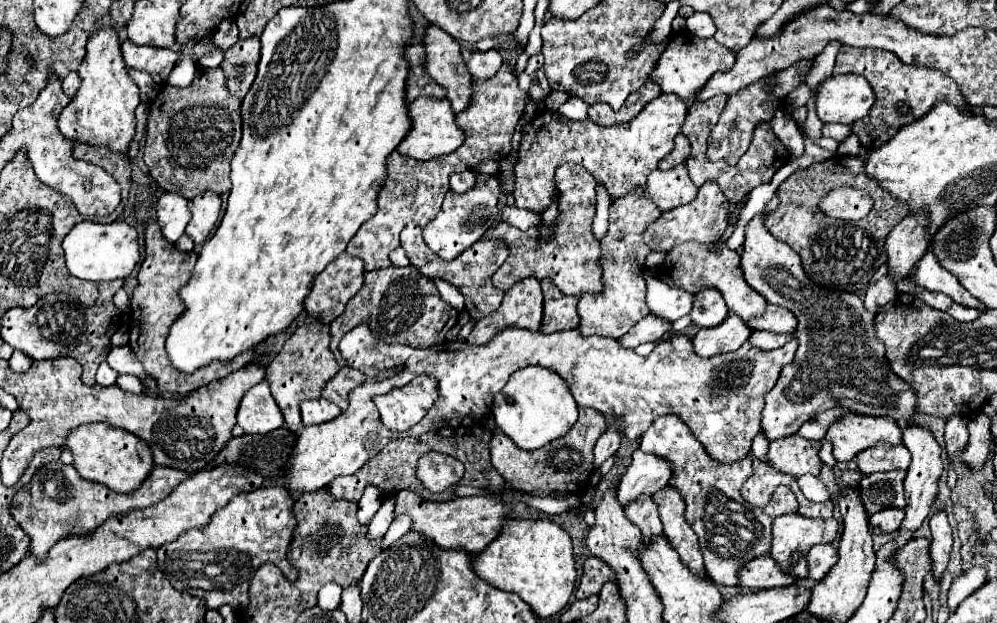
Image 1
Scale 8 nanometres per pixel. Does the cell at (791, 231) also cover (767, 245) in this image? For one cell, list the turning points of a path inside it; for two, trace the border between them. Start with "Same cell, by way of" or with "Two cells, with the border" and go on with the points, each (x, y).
Two cells, with the border (765, 215), (763, 220), (767, 230), (777, 240), (788, 244), (799, 254), (800, 258)

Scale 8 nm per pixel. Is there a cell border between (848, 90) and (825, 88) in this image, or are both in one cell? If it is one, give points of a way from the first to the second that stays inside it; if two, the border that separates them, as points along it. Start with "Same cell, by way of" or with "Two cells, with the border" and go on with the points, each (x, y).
Same cell, by way of (837, 89)

